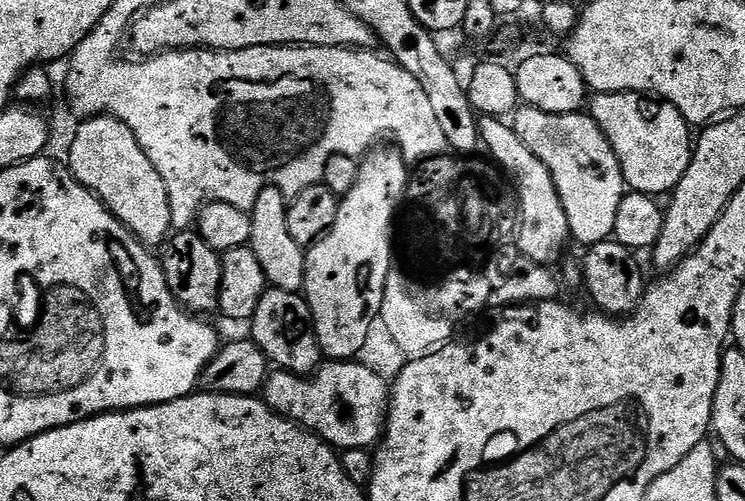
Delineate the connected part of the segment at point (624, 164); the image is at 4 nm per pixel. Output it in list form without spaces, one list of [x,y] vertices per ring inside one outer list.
[[[598,92],[591,97],[590,108],[591,104],[592,109],[590,109],[590,115],[592,117],[592,121],[600,127],[602,134],[606,134],[606,138],[610,142],[610,146],[614,150],[614,154],[620,163],[620,169],[624,175],[625,185],[627,185],[627,187],[633,192],[645,192],[647,196],[651,196],[653,198],[660,198],[660,195],[662,195],[663,192],[671,193],[676,189],[678,182],[683,180],[684,175],[686,174],[686,166],[690,166],[692,164],[692,150],[694,147],[693,129],[690,127],[688,121],[682,118],[682,114],[679,110],[677,110],[672,104],[663,103],[659,99],[649,98],[647,95],[638,92]]]

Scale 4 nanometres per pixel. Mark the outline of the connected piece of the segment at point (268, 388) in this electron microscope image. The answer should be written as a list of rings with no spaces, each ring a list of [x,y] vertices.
[[[328,362],[316,369],[311,376],[295,376],[292,372],[276,370],[264,381],[262,399],[273,412],[285,420],[293,420],[301,428],[315,432],[321,440],[333,446],[362,448],[372,446],[382,435],[384,421],[388,419],[388,398],[390,384],[378,373],[371,372],[359,362]]]

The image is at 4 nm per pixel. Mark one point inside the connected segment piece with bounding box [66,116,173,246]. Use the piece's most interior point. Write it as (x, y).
(105, 157)

